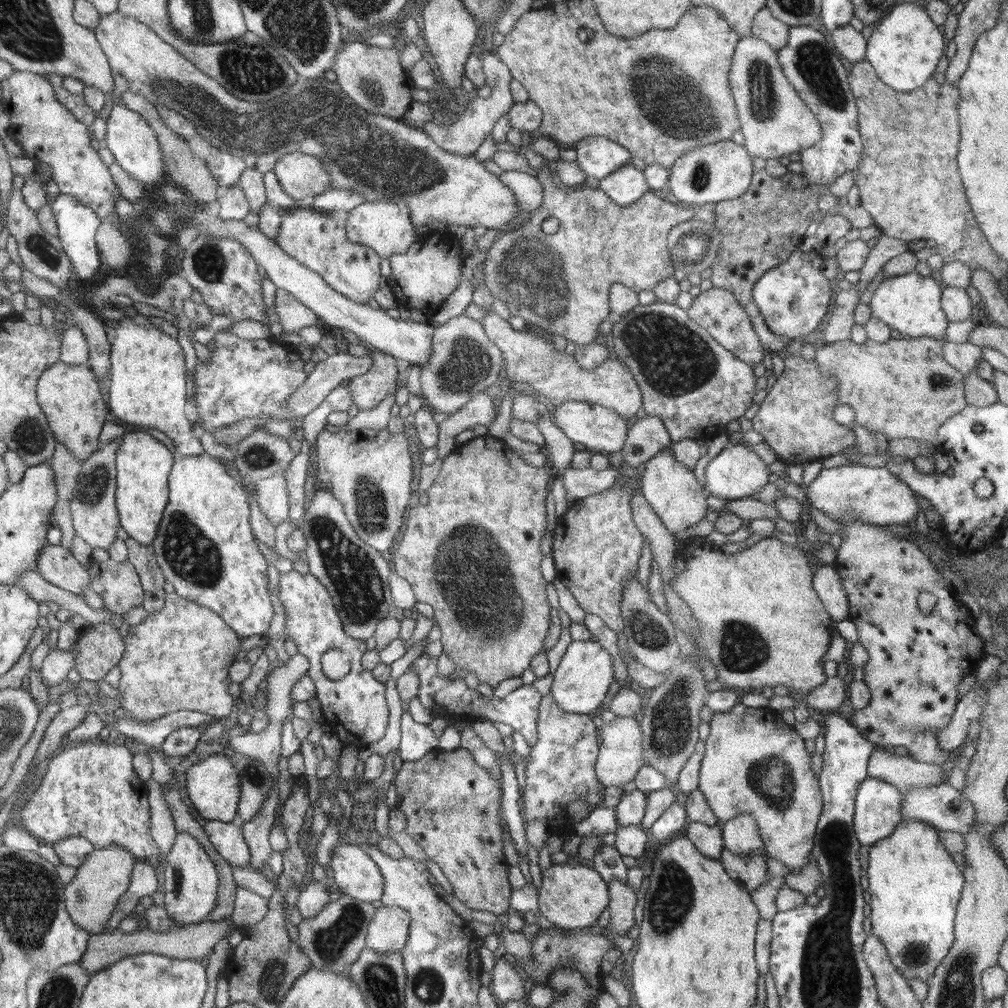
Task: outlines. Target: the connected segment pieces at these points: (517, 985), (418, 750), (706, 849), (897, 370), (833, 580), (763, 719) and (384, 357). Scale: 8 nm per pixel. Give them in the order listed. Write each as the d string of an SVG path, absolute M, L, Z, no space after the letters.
M503 957L496 961L492 972L491 994L503 1003L510 1000L524 1000L527 982L519 969L515 969Z
M409 711L401 716L401 737L399 755L403 761L420 760L439 746L439 739L429 725L414 721Z
M688 822L684 827L684 834L703 855L719 860L725 844L718 825L708 826L702 823Z
M890 337L886 342L879 343L870 339L856 344L852 339L827 343L816 350L815 361L822 374L833 374L837 377L837 395L839 404L848 404L854 409L855 419L848 427L859 424L870 432L879 430L889 440L911 438L917 442L938 440L938 429L955 414L965 409L965 382L967 374L956 370L946 362L942 354L944 340L932 337L917 339Z
M825 565L812 575L812 583L824 610L830 619L840 623L849 618L849 604L841 583L840 573L834 565Z
M736 703L728 712L714 713L707 723L710 733L705 741L697 789L702 791L708 806L724 823L739 814L750 813L759 826L767 856L782 862L790 872L798 872L812 857L815 830L823 809L819 780L811 770L805 740L782 719L779 711L769 706L752 708Z
M352 344L348 345L348 353L352 356L369 356L373 358L372 368L362 376L356 376L349 382L349 389L353 396L353 402L358 406L359 410L372 410L376 408L384 398L389 394L395 394L397 388L396 379L398 378L398 370L396 367L396 359L385 352L373 352L363 345Z

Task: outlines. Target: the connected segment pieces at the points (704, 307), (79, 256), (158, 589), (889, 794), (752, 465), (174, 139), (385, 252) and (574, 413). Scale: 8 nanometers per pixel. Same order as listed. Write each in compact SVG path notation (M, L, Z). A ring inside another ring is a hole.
M717 287L701 292L693 298L693 303L687 310L687 315L700 326L703 326L712 338L726 350L733 352L736 358L754 368L755 364L763 362L763 344L752 327L750 315L747 310L735 299L728 290Z
M60 193L54 201L50 201L58 227L57 237L61 240L64 252L70 257L73 264L74 275L79 280L91 278L100 268L100 257L95 234L100 226L98 215L85 204L73 196Z
M132 537L125 540L128 550L127 560L141 580L143 588L143 607L149 612L163 609L165 605L165 576L156 563L152 546L140 545Z
M868 775L860 785L855 796L855 813L853 827L861 845L876 844L883 838L888 838L903 819L901 804L903 793L889 782Z
M729 444L706 467L706 493L728 501L753 497L768 484L769 473L768 465L751 447Z
M124 92L120 97L122 105L141 114L142 118L145 118L146 122L155 130L157 134L156 138L163 154L163 160L166 164L168 180L174 181L196 202L199 202L202 207L209 202L218 200L218 196L216 196L218 184L216 179L212 176L210 169L207 167L207 164L198 158L194 158L194 154L192 154L191 148L188 142L186 142L187 140L179 134L176 134L173 130L170 130L170 128L162 122L161 116L155 106L151 102L148 102L143 96L132 92Z
M366 202L349 210L345 229L350 242L364 244L376 251L379 257L390 258L393 254L404 254L416 241L417 227L412 224L408 207L403 202Z
M568 401L556 405L551 419L572 442L580 442L588 450L603 452L613 458L617 456L618 451L624 446L626 433L631 424L631 421L622 418L615 410L582 401Z

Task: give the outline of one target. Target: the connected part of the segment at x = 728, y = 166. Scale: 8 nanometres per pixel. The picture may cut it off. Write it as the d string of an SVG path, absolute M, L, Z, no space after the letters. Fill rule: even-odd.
M720 141L690 149L671 166L667 192L679 204L698 207L704 203L717 203L742 196L753 178L753 160L736 142Z

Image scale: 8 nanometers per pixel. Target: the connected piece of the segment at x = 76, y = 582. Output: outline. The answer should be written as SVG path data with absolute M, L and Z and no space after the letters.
M44 545L40 555L38 555L38 559L36 559L36 566L38 567L38 572L54 586L59 586L82 597L82 592L90 586L90 577L86 568L81 566L71 552L61 545Z

